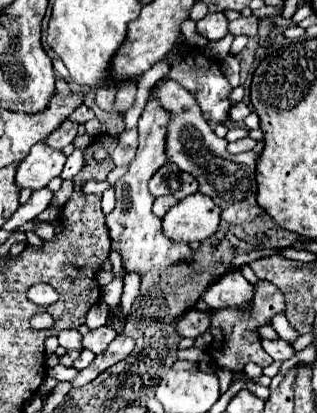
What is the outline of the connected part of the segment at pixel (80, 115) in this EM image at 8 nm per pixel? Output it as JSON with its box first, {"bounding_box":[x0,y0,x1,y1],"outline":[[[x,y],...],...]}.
{"bounding_box":[68,105,94,123],"outline":[[[80,105],[68,119],[70,119],[70,121],[76,121],[76,123],[86,123],[86,121],[94,119],[94,113],[92,113],[86,105]]]}

